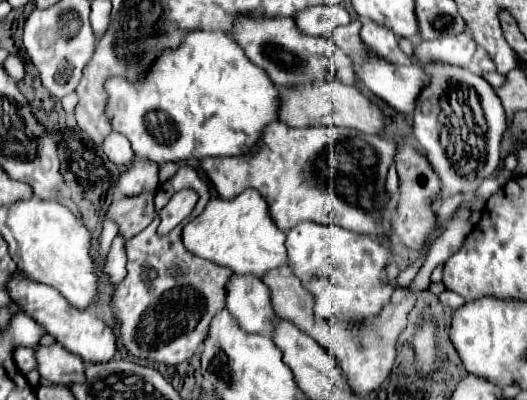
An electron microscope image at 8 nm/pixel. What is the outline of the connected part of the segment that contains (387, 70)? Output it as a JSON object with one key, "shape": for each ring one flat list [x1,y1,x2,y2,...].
{"shape":[[352,20,350,24,346,26,340,26,338,30,334,30,334,42,336,46,348,54,354,62,354,72,356,76,368,86,368,90,378,96,380,100,384,100,388,106,392,106,398,114,402,116,412,116,414,112,416,100,422,91,422,89,430,82,430,76,424,72,420,67,412,64,412,66,394,66,386,60,380,60,380,58,374,58,366,46,360,42,360,20]]}

